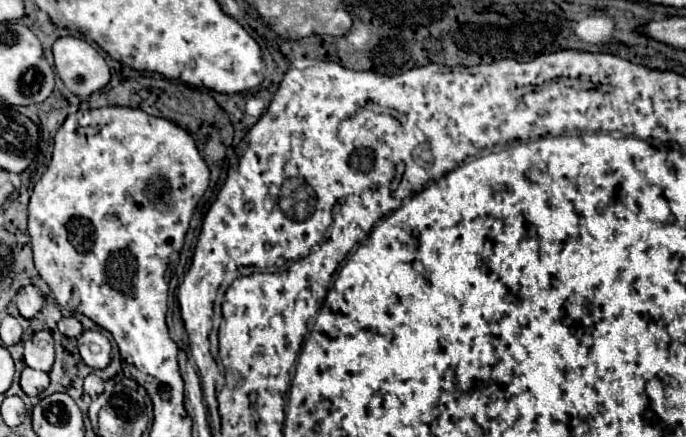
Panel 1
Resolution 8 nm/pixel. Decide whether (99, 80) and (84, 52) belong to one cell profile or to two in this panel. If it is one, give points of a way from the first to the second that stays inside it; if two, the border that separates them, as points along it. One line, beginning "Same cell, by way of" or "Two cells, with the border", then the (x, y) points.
Same cell, by way of (91, 66)

